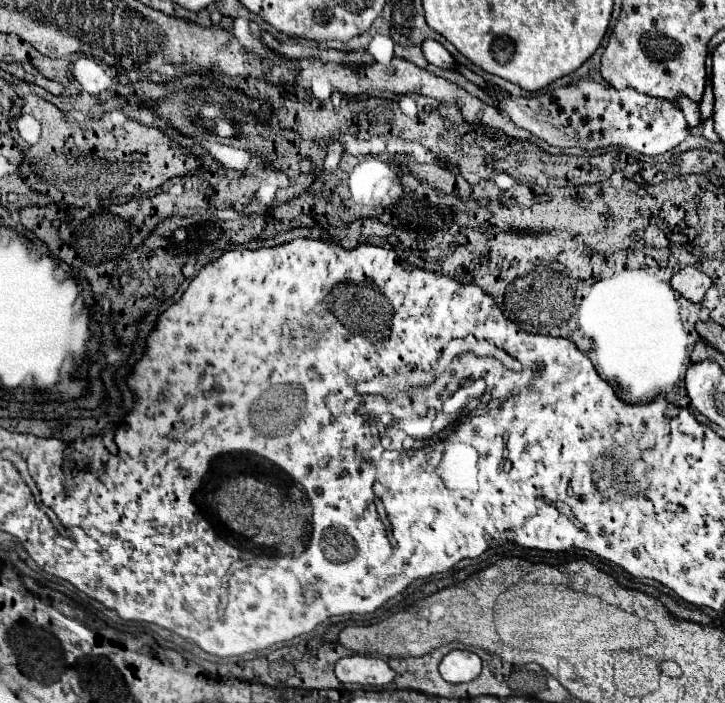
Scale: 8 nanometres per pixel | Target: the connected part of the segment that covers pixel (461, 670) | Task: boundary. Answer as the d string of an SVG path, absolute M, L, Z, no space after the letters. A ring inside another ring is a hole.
M453 650L441 660L439 672L451 684L471 682L481 674L481 658L469 650Z

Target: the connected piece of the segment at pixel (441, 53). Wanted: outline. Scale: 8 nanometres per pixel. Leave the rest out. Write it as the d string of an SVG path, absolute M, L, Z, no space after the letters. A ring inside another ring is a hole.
M423 40L421 42L421 52L427 58L429 64L437 66L437 68L453 68L453 56L437 42L437 40Z

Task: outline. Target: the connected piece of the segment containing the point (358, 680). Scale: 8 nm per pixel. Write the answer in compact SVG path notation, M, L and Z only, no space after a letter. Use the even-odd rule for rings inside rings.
M353 654L341 658L335 666L335 674L345 684L361 684L361 686L387 686L395 680L397 672L377 656Z

